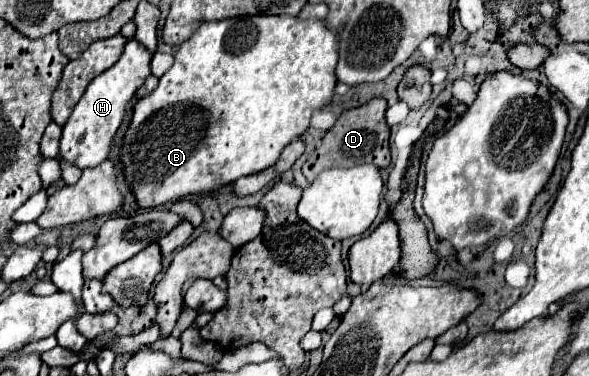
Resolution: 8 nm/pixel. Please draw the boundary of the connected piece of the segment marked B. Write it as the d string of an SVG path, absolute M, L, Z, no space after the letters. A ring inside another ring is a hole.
M241 16L241 18L203 22L193 32L193 36L177 48L175 62L171 70L159 78L157 88L145 98L137 100L137 104L133 106L131 124L123 136L119 160L123 164L127 186L135 194L137 206L149 210L167 202L177 202L185 196L199 196L199 194L215 192L225 184L233 184L241 176L249 176L255 172L263 172L263 168L271 168L275 160L279 160L283 148L309 128L309 120L313 112L321 110L323 106L331 102L333 90L337 84L337 78L335 78L337 56L339 56L337 54L337 30L327 28L327 24L321 20L299 20L299 18L289 18L289 16Z

